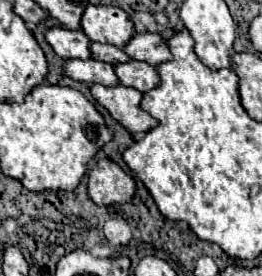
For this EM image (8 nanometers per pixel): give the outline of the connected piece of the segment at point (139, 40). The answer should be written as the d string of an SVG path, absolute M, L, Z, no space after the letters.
M135 33L133 39L123 47L123 51L137 61L145 61L149 65L159 65L163 61L171 61L171 53L165 45L165 39L157 33Z

